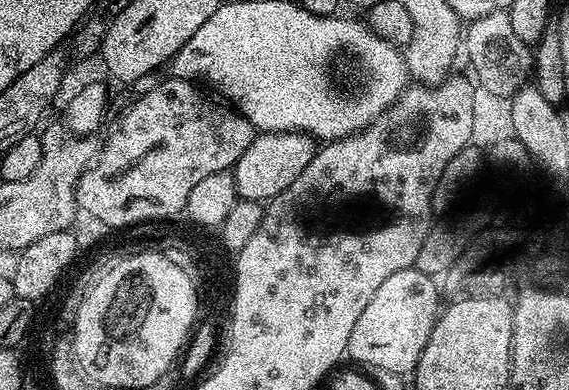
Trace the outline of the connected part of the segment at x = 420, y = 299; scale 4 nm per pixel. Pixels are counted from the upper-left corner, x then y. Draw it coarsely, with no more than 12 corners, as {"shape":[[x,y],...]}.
{"shape":[[390,275],[351,331],[348,360],[412,374],[439,316],[437,283]]}

